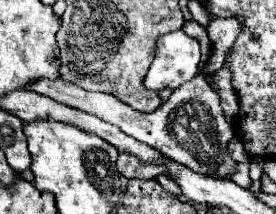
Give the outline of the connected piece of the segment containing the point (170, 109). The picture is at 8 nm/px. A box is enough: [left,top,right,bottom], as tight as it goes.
[27,73,235,179]

